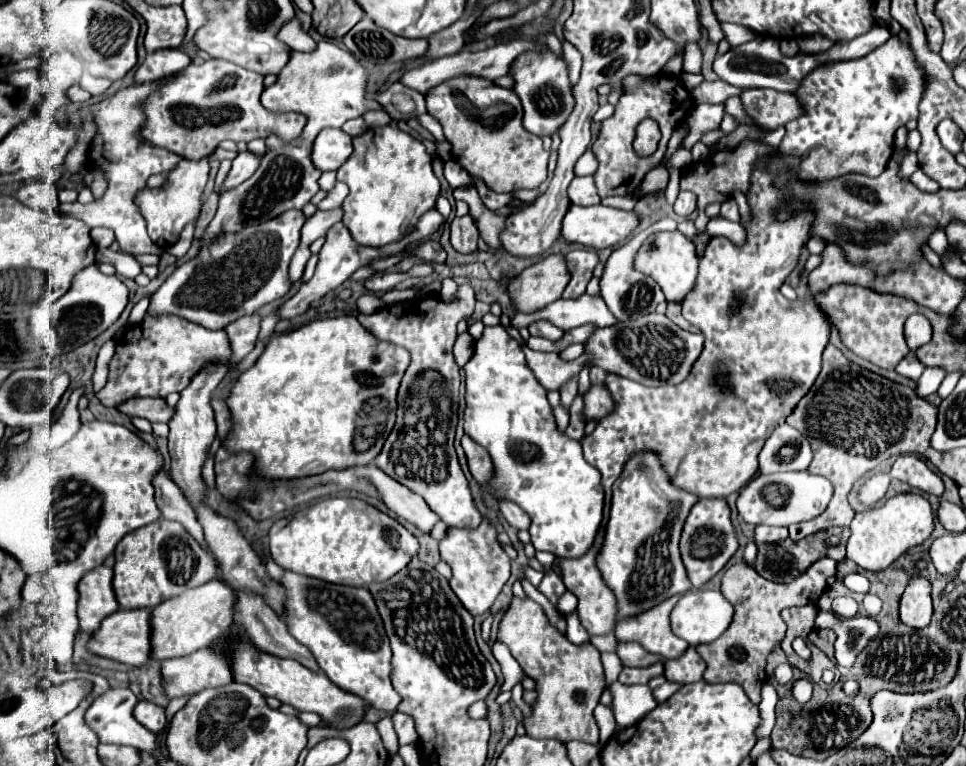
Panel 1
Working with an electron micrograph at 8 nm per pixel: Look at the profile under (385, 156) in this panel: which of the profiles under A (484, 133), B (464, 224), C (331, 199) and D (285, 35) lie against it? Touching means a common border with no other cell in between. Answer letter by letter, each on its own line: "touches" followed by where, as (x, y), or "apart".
A: apart
B: apart
C: touches (348, 190)
D: apart

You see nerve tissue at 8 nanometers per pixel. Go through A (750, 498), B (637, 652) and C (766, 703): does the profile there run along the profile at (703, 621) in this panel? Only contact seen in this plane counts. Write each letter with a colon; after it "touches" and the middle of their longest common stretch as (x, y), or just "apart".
A: apart
B: apart
C: apart

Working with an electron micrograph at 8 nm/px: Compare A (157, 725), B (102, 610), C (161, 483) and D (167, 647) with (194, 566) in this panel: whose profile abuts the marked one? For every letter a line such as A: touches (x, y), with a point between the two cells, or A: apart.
A: apart
B: touches (114, 592)
C: touches (184, 529)
D: touches (184, 590)

